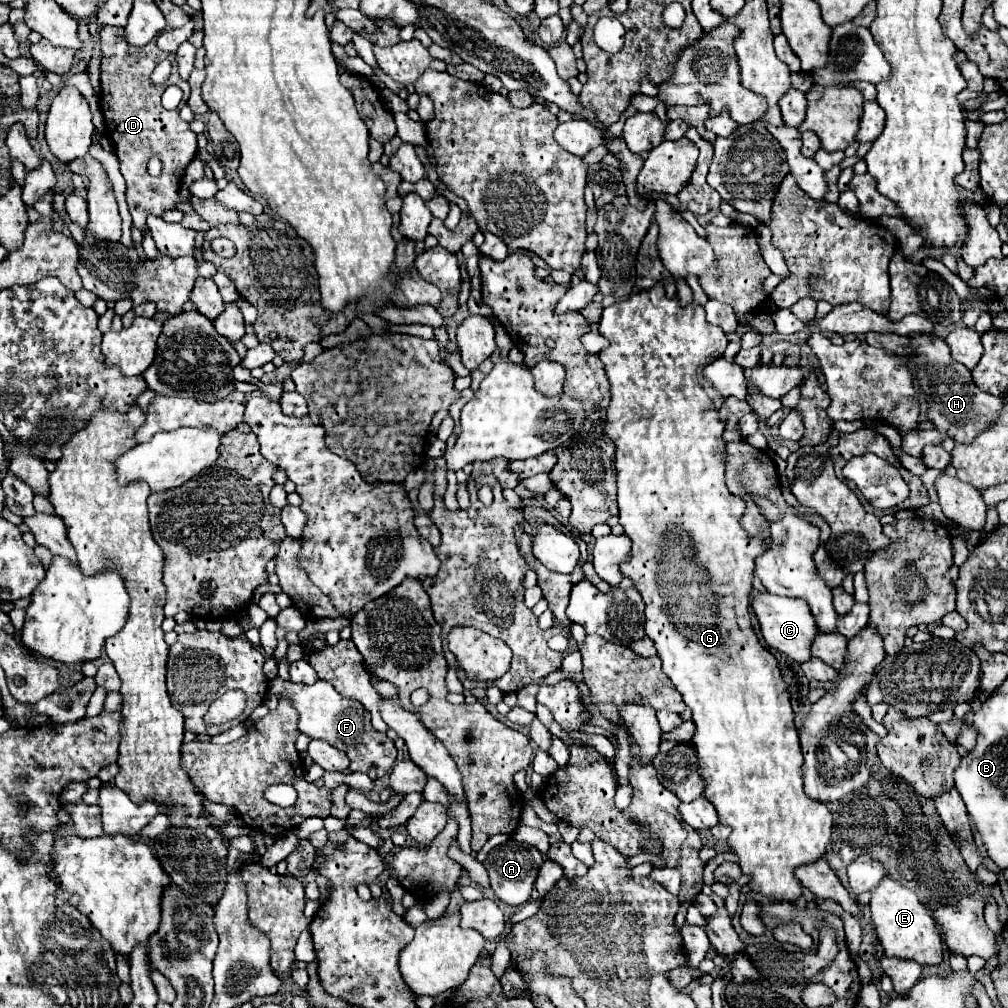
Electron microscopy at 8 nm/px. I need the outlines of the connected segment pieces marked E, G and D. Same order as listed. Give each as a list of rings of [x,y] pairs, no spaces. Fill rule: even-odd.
[[[883,876],[879,886],[871,890],[871,918],[875,924],[875,932],[881,940],[881,946],[887,956],[895,958],[905,958],[905,960],[915,960],[919,964],[939,964],[943,958],[943,940],[941,934],[937,932],[935,920],[931,910],[921,904],[917,894],[903,886],[899,880],[893,876]]]
[[[657,282],[649,290],[641,290],[627,300],[615,302],[603,310],[601,322],[599,322],[599,334],[609,340],[609,346],[601,350],[597,356],[605,364],[607,378],[611,382],[611,402],[607,408],[607,420],[605,420],[605,434],[615,442],[617,446],[617,506],[619,506],[619,524],[625,528],[625,534],[631,538],[631,560],[621,566],[623,576],[631,578],[635,582],[635,588],[643,596],[645,602],[645,632],[655,642],[657,654],[663,662],[663,672],[671,678],[675,690],[683,696],[685,704],[693,712],[693,722],[697,726],[691,744],[695,746],[699,754],[699,762],[703,766],[703,778],[707,782],[705,786],[705,798],[715,806],[719,814],[719,824],[727,824],[733,828],[731,836],[727,838],[729,848],[739,856],[739,866],[745,876],[751,878],[749,888],[751,892],[761,892],[761,896],[773,898],[773,900],[797,900],[803,896],[803,884],[797,880],[795,870],[803,864],[813,864],[819,858],[827,854],[827,844],[831,840],[833,820],[827,806],[809,800],[803,792],[803,754],[799,746],[799,736],[793,724],[793,710],[789,702],[789,694],[785,688],[785,682],[779,672],[779,664],[775,656],[761,646],[751,620],[749,620],[749,592],[751,592],[751,576],[753,576],[753,560],[757,554],[763,554],[765,540],[763,536],[749,536],[741,524],[739,516],[745,510],[743,498],[731,494],[725,484],[725,466],[727,466],[727,452],[723,442],[723,422],[719,422],[717,412],[723,404],[723,396],[709,386],[709,382],[703,376],[703,368],[717,360],[725,348],[727,348],[727,336],[719,326],[713,326],[705,318],[705,308],[697,302],[691,302],[687,306],[679,304],[679,298],[669,298],[665,294],[665,288],[661,282]]]
[[[103,26],[101,28],[101,96],[99,106],[105,116],[105,136],[111,138],[115,146],[115,154],[121,164],[121,174],[127,182],[127,204],[129,212],[133,216],[133,226],[139,228],[143,234],[147,234],[145,218],[149,214],[163,216],[165,210],[177,208],[181,202],[179,190],[183,172],[189,166],[189,162],[197,156],[197,136],[189,128],[187,122],[179,118],[179,110],[165,110],[161,106],[161,94],[167,86],[175,84],[183,90],[183,96],[189,96],[189,84],[179,76],[175,70],[175,54],[165,54],[157,48],[155,38],[147,46],[129,46],[125,38],[116,40],[116,36],[124,37],[123,28]],[[163,60],[171,60],[173,72],[171,78],[163,88],[155,88],[149,80],[153,68]],[[159,154],[163,160],[163,172],[161,176],[153,178],[147,174],[147,156]]]

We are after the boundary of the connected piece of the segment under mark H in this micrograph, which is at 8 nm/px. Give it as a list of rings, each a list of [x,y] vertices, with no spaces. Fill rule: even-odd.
[[[867,332],[865,342],[873,344],[873,346],[883,346],[887,352],[893,352],[893,354],[895,352],[897,354],[913,352],[919,356],[921,364],[917,370],[917,378],[919,378],[921,390],[929,402],[927,418],[935,424],[935,428],[939,432],[947,432],[949,436],[953,436],[955,442],[971,442],[971,438],[975,438],[975,434],[979,430],[983,430],[983,426],[987,426],[987,422],[993,422],[995,414],[999,414],[999,410],[1003,406],[1003,398],[991,396],[991,394],[979,390],[973,384],[971,372],[963,364],[959,364],[951,358],[945,340],[939,338],[937,334],[925,334],[925,336],[919,334],[913,338],[907,338],[907,336],[897,336],[897,334]]]

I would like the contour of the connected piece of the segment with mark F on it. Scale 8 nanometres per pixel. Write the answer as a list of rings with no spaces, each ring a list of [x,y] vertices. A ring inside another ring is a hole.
[[[273,678],[269,682],[269,692],[273,692],[275,696],[287,694],[287,698],[295,702],[295,708],[301,714],[299,730],[303,734],[307,734],[309,738],[323,738],[331,742],[335,748],[345,750],[351,764],[347,770],[343,770],[343,774],[365,772],[375,780],[375,778],[381,778],[395,764],[395,758],[397,758],[395,744],[387,738],[387,734],[373,730],[367,710],[359,702],[343,698],[333,684],[319,680],[309,686],[309,684],[293,684],[293,682],[283,682],[281,678]]]

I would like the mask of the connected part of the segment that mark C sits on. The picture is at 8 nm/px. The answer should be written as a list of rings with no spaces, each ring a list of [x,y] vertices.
[[[759,592],[753,596],[753,610],[757,614],[761,634],[767,642],[767,646],[779,650],[781,654],[789,656],[795,662],[807,662],[811,658],[809,646],[811,638],[817,634],[815,630],[815,620],[811,618],[811,612],[807,610],[807,602],[799,598],[785,598],[785,596],[775,596],[769,592]]]

